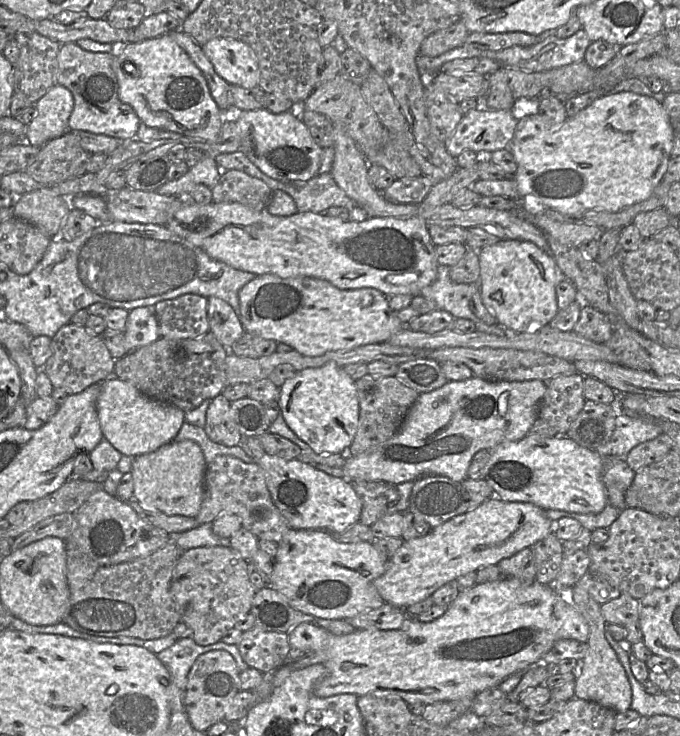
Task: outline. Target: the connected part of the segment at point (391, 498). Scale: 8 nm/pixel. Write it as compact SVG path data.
M351 481L362 501L359 523L371 526L382 517L399 512L399 492L395 485L384 481Z

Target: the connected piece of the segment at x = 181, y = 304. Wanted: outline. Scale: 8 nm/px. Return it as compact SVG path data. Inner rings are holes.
M186 293L156 303L152 310L157 318L160 337L198 339L209 332L208 300Z

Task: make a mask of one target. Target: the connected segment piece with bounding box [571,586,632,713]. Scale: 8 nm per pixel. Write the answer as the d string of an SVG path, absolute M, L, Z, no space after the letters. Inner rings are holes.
M573 586L573 606L582 614L589 627L588 649L583 660L579 678L575 681L575 697L596 702L617 713L630 709L632 691L625 670L616 653L605 639L606 622L600 610L600 604L593 600L583 589Z

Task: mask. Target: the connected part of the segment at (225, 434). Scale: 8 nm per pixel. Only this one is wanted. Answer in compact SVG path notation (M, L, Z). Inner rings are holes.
M222 393L210 401L204 430L213 442L228 447L240 445L242 435L235 422L231 403Z

